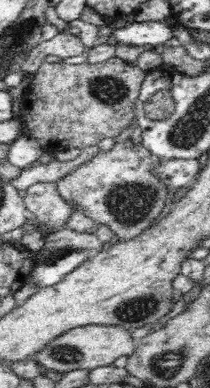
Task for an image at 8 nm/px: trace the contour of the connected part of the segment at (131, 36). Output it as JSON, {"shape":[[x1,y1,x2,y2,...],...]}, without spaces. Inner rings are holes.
{"shape":[[163,21,133,22,126,27,112,30,111,42,121,45,142,47,152,44,154,47,165,44,169,38,175,38,176,26,167,26]]}

